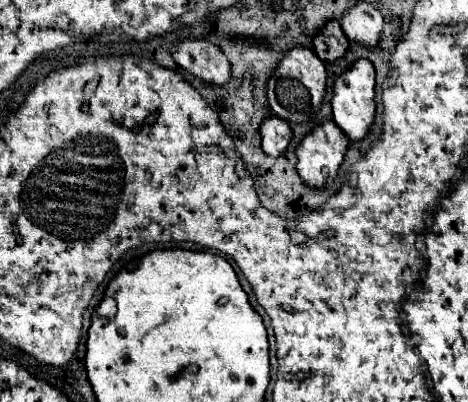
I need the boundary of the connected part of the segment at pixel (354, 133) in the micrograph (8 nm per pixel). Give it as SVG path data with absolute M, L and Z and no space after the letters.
M356 60L346 72L342 72L334 82L332 94L332 116L334 122L344 130L344 134L352 140L364 138L374 120L374 66L370 60Z

